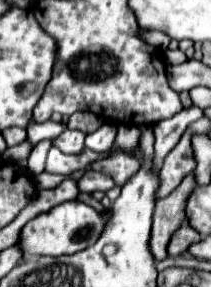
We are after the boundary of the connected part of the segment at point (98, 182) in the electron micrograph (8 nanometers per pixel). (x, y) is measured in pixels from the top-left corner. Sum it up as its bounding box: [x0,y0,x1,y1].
[79,170,117,192]

